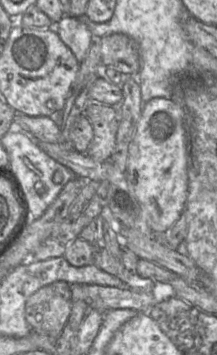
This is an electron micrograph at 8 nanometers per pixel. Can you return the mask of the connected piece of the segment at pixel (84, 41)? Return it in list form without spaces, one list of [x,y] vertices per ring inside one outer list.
[[[64,16],[52,29],[60,36],[61,40],[71,49],[79,63],[87,56],[95,37],[87,24],[78,17]]]

